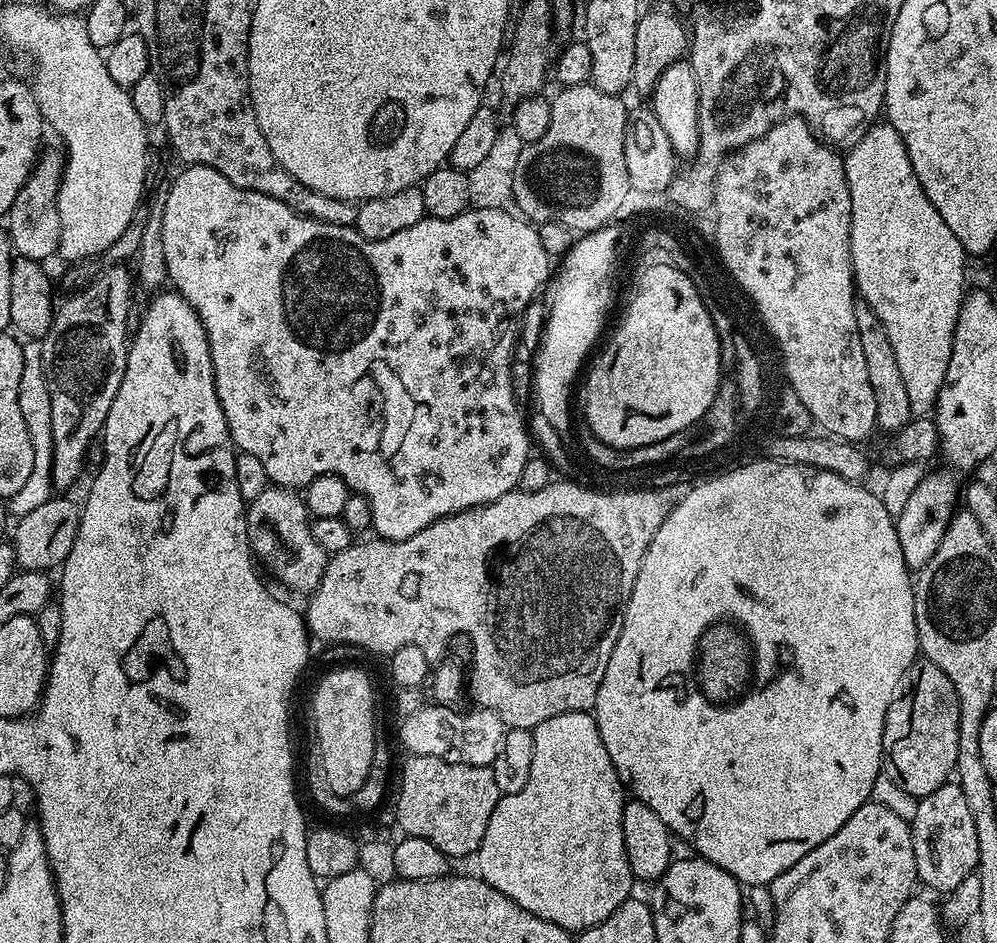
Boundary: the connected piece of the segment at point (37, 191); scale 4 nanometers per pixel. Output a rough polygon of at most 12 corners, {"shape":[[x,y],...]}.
{"shape":[[41,155],[6,217],[16,256],[60,247],[64,164]]}

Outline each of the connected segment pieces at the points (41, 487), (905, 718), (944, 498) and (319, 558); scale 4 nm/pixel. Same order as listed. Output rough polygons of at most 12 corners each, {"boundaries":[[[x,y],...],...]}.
{"boundaries":[[[40,340],[24,344],[18,410],[34,446],[34,467],[13,517],[53,499],[54,434]],[[920,658],[884,719],[882,768],[917,798],[958,758],[954,682]],[[929,471],[902,515],[898,542],[910,570],[934,558],[962,484]],[[303,495],[247,501],[248,545],[280,584],[310,594],[330,555]]]}

